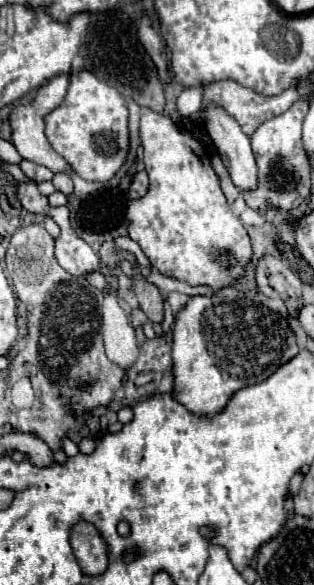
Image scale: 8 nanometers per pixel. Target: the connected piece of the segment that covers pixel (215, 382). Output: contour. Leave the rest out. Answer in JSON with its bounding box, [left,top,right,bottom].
[172,293,298,417]

